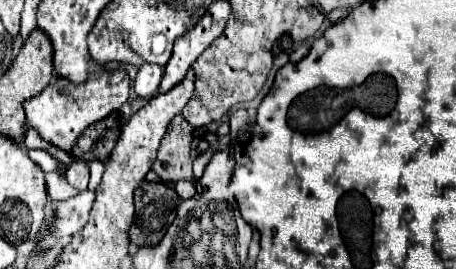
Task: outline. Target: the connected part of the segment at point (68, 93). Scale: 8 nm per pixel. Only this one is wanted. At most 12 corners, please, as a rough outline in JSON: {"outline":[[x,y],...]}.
{"outline":[[123,69],[99,81],[47,85],[27,123],[69,153],[87,125],[129,97]]}

